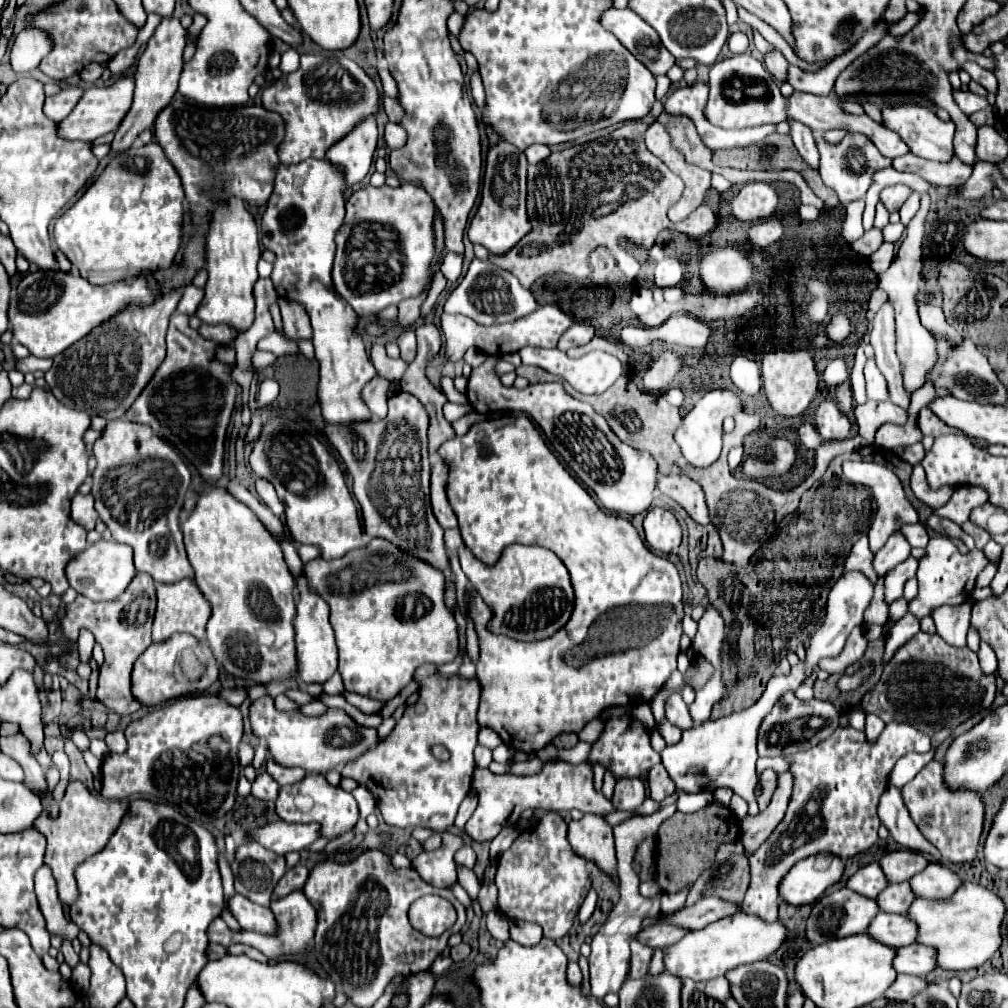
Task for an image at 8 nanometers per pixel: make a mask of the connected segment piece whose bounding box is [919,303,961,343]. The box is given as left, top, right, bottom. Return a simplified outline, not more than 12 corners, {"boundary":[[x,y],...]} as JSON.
{"boundary":[[931,303],[919,305],[921,323],[953,343],[961,335],[943,317],[943,311]]}

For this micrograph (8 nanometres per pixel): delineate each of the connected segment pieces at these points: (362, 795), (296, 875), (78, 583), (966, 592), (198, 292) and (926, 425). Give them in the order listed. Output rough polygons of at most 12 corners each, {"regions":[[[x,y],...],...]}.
{"regions":[[[359,785],[351,791],[365,819],[375,809],[375,799],[367,787]],[[305,865],[289,869],[277,883],[273,899],[303,889],[309,877]],[[97,541],[67,563],[67,581],[111,601],[135,575],[133,551]],[[933,537],[919,559],[919,617],[971,599],[989,559]],[[195,285],[183,289],[177,313],[193,315],[203,299],[203,289]],[[927,407],[921,409],[919,427],[923,435],[939,437],[959,433],[939,421]]]}

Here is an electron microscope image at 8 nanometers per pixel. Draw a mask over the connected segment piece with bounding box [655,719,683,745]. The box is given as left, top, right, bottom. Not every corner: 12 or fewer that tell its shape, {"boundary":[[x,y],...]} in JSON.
{"boundary":[[667,719],[659,721],[657,731],[673,745],[681,739],[681,729]]}

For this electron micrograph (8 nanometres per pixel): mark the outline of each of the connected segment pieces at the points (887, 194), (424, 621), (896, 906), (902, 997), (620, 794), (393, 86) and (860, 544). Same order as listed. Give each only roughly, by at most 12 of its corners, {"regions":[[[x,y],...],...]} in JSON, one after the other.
{"regions":[[[905,185],[881,191],[881,203],[889,213],[901,209],[913,191]],[[385,539],[303,565],[347,691],[459,653],[445,577]],[[909,883],[885,887],[875,901],[885,913],[905,913],[915,895]],[[897,975],[883,993],[889,1001],[909,1001],[927,983],[921,977]],[[639,777],[617,779],[613,805],[633,811],[645,801]],[[379,71],[384,94],[398,97],[397,84],[389,71]],[[861,537],[845,557],[847,571],[863,571],[875,579],[867,537]]]}

